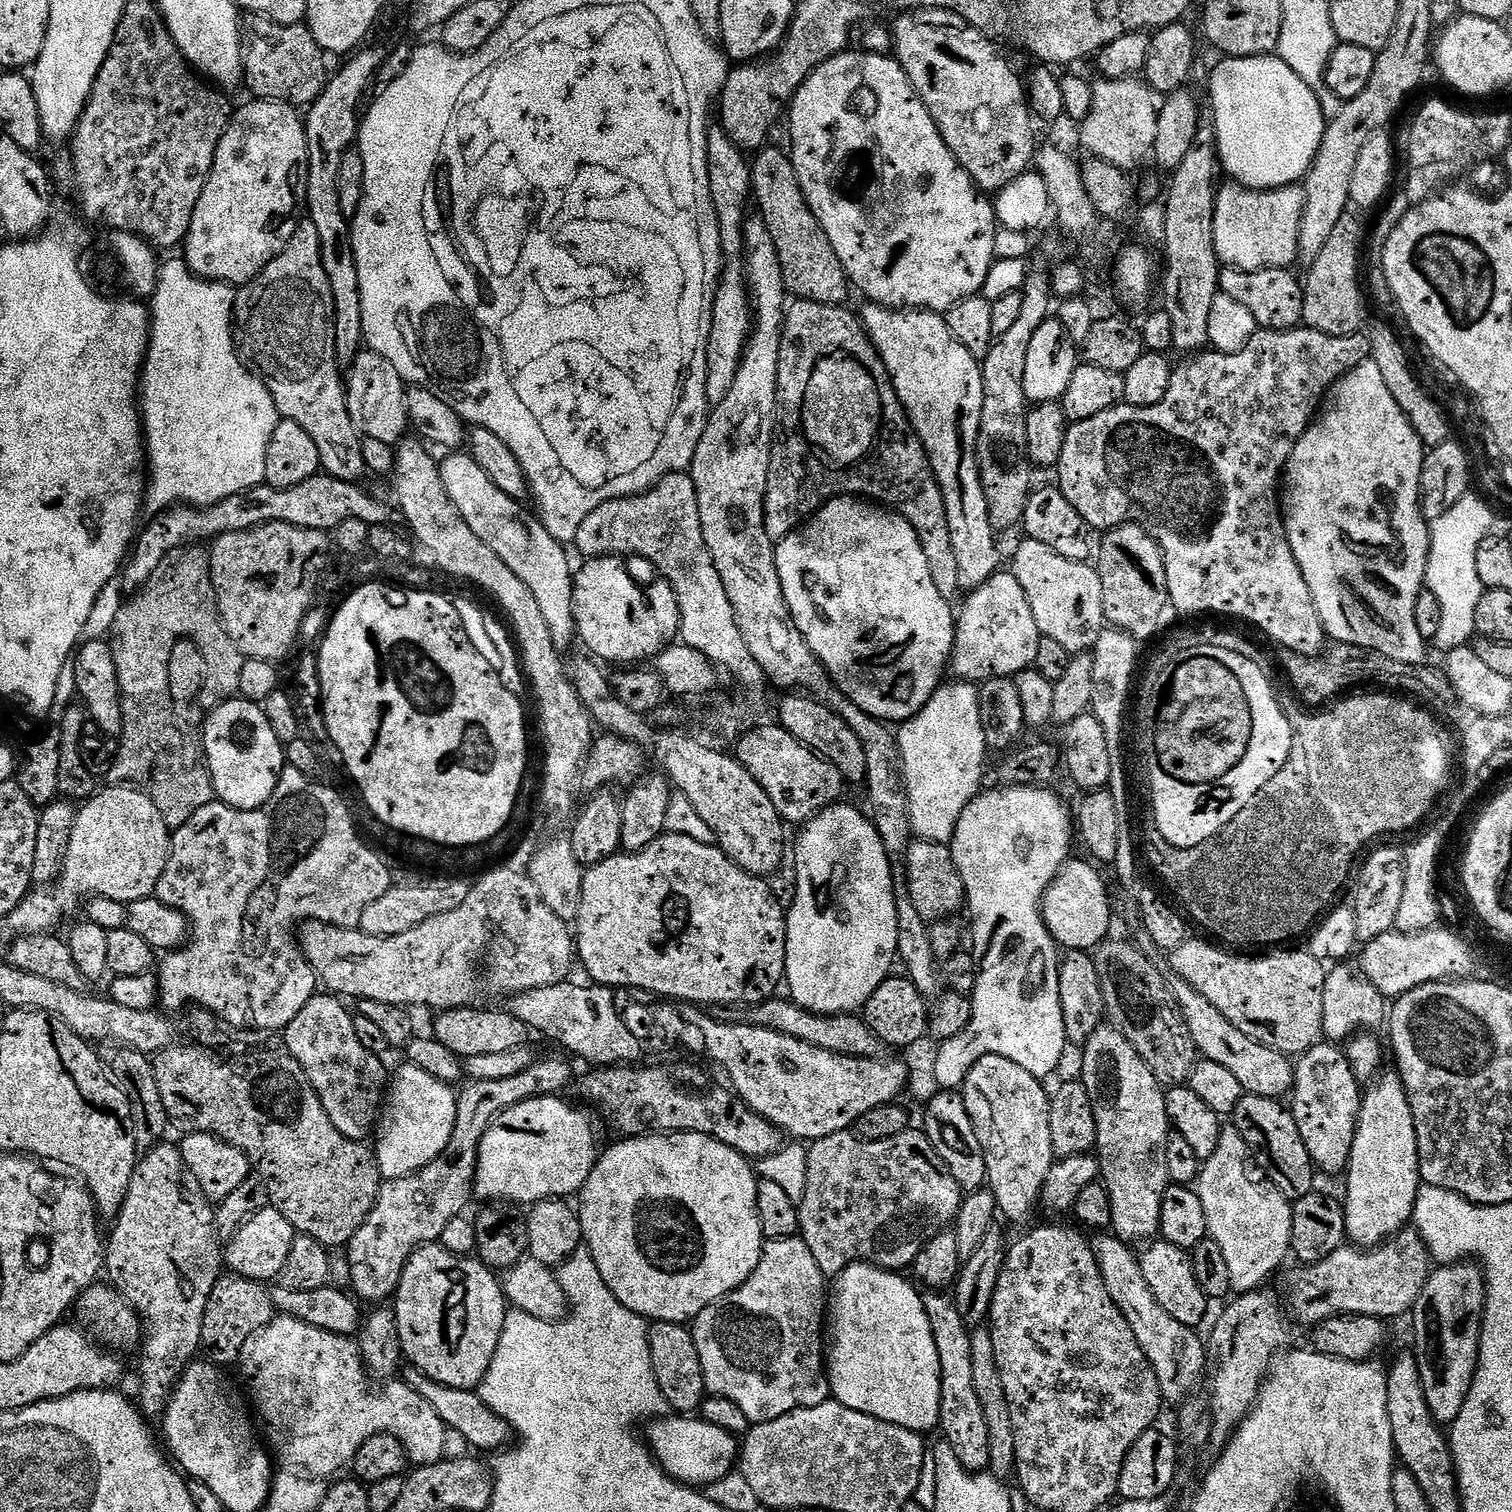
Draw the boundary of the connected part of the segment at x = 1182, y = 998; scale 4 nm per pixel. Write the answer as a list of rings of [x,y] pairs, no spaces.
[[[1177,979],[1171,985],[1171,992],[1184,1012],[1184,1022],[1188,1024],[1188,1033],[1196,1043],[1199,1055],[1204,1060],[1213,1060],[1215,1064],[1226,1066],[1238,1082],[1242,1082],[1245,1093],[1256,1098],[1284,1098],[1288,1091],[1293,1091],[1297,1083],[1296,1070],[1293,1061],[1287,1055],[1276,1052],[1252,1040],[1238,1026],[1234,1026],[1222,1014],[1218,1006],[1214,1006],[1200,992],[1196,992],[1182,979]]]

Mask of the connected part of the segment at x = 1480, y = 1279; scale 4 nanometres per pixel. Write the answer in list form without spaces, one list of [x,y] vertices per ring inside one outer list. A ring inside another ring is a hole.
[[[1461,1262],[1440,1266],[1435,1270],[1440,1273],[1440,1276],[1434,1271],[1429,1275],[1419,1303],[1414,1309],[1416,1344],[1420,1347],[1418,1359],[1422,1386],[1426,1390],[1426,1402],[1437,1424],[1451,1426],[1458,1418],[1458,1414],[1462,1414],[1462,1406],[1466,1406],[1466,1398],[1476,1378],[1476,1367],[1480,1363],[1480,1332],[1484,1329],[1484,1305],[1488,1303],[1488,1290],[1486,1277],[1475,1263]]]

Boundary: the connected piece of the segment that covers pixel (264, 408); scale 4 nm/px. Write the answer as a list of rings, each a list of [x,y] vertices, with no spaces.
[[[184,262],[164,264],[159,273],[159,284],[150,302],[150,349],[146,357],[146,367],[142,372],[142,422],[146,427],[146,450],[150,468],[152,464],[150,487],[146,496],[156,496],[156,500],[160,500],[160,514],[181,502],[188,506],[211,506],[221,504],[223,500],[235,500],[243,497],[243,492],[248,492],[268,480],[268,455],[282,417],[274,398],[268,392],[267,385],[260,376],[250,371],[244,360],[244,364],[240,361],[240,356],[236,353],[236,340],[232,337],[232,292],[233,289],[227,284],[209,282],[193,274]]]

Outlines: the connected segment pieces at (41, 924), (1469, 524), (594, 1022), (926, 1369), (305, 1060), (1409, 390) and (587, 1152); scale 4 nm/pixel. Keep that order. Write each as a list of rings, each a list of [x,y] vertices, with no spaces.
[[[116,786],[120,788],[112,788],[109,792],[104,792],[99,796],[99,794],[93,795],[91,799],[87,801],[88,804],[84,809],[81,810],[80,813],[75,813],[74,819],[70,824],[70,842],[68,843],[67,854],[64,858],[64,869],[60,873],[60,875],[56,878],[54,883],[44,884],[36,889],[33,889],[27,896],[25,896],[22,903],[20,903],[14,911],[11,912],[8,917],[5,917],[4,924],[6,924],[6,930],[10,933],[10,936],[17,935],[41,935],[51,931],[62,918],[62,916],[68,916],[74,913],[80,902],[85,903],[91,899],[96,899],[101,896],[102,898],[110,898],[114,902],[118,902],[122,905],[132,904],[136,900],[147,900],[149,897],[156,892],[158,885],[160,883],[160,878],[162,875],[161,869],[158,867],[156,869],[156,863],[163,861],[165,857],[169,855],[171,846],[172,846],[172,836],[170,835],[169,829],[164,826],[164,819],[162,818],[162,814],[158,810],[158,806],[154,806],[154,802],[152,801],[151,795],[147,791],[139,790],[140,792],[135,792],[132,788],[124,788],[128,786]]]
[[[1481,495],[1460,499],[1442,518],[1431,523],[1429,561],[1434,563],[1428,578],[1428,590],[1443,613],[1441,635],[1436,644],[1449,652],[1469,645],[1476,628],[1475,620],[1482,606],[1486,589],[1481,582],[1477,562],[1486,541],[1498,526],[1497,513]]]
[[[563,980],[535,992],[513,997],[508,1006],[512,1016],[522,1021],[531,1031],[556,1040],[560,1045],[596,1064],[598,1068],[626,1066],[639,1063],[646,1054],[644,1043],[626,1026],[617,991],[604,985],[574,984]]]
[[[857,1262],[848,1265],[843,1272],[839,1273],[840,1289],[836,1292],[836,1305],[831,1305],[830,1320],[836,1325],[831,1325],[830,1336],[836,1341],[831,1341],[830,1351],[826,1356],[826,1371],[828,1373],[828,1387],[835,1403],[841,1404],[843,1408],[849,1408],[855,1412],[861,1412],[867,1416],[878,1418],[887,1424],[902,1426],[911,1432],[928,1434],[928,1431],[940,1427],[940,1403],[942,1402],[942,1378],[940,1377],[940,1359],[938,1358],[938,1346],[934,1342],[934,1330],[930,1330],[930,1318],[928,1311],[924,1309],[924,1296],[916,1293],[916,1288],[908,1280],[903,1280],[901,1273],[880,1267],[875,1262]]]
[[[332,994],[323,995],[314,995],[309,1004],[290,1022],[288,1028],[283,1031],[284,1041],[291,1044],[290,1054],[298,1058],[310,1086],[317,1092],[326,1114],[337,1130],[346,1138],[364,1142],[377,1127],[378,1120],[370,1120],[370,1125],[366,1120],[364,1124],[362,1114],[354,1116],[354,1108],[350,1106],[352,1092],[356,1092],[358,1088],[358,1064],[366,1066],[364,1054],[360,1050],[363,1044],[355,1033],[353,1014],[344,1009],[345,1001]]]
[[[1375,322],[1369,327],[1368,335],[1372,343],[1372,358],[1374,367],[1382,374],[1383,381],[1387,388],[1394,394],[1404,415],[1412,424],[1417,436],[1431,449],[1449,443],[1454,433],[1454,424],[1447,413],[1446,408],[1434,400],[1424,389],[1420,388],[1417,378],[1412,374],[1408,364],[1406,352],[1398,340],[1395,332],[1384,322]]]
[[[556,1094],[533,1096],[506,1108],[499,1113],[498,1119],[489,1125],[481,1137],[478,1153],[478,1192],[488,1200],[513,1200],[516,1204],[535,1206],[541,1200],[572,1198],[579,1193],[590,1174],[596,1169],[596,1128],[584,1112],[571,1108]]]

